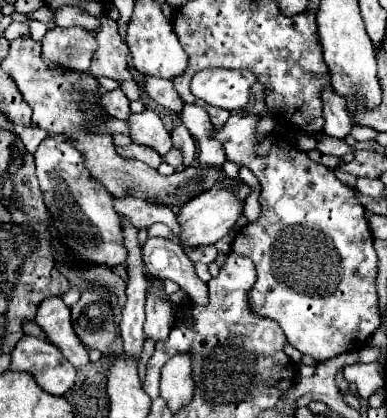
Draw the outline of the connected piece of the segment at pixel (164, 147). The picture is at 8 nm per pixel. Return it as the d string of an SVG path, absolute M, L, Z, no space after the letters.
M145 109L143 113L129 117L127 123L131 127L129 137L139 145L147 145L155 149L161 157L165 157L173 147L171 133L165 129L161 117L153 109Z

